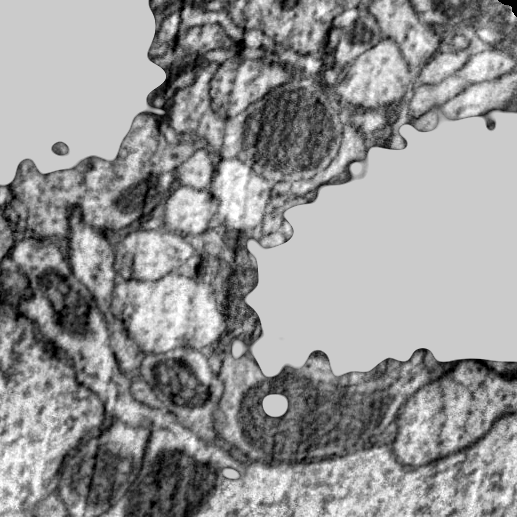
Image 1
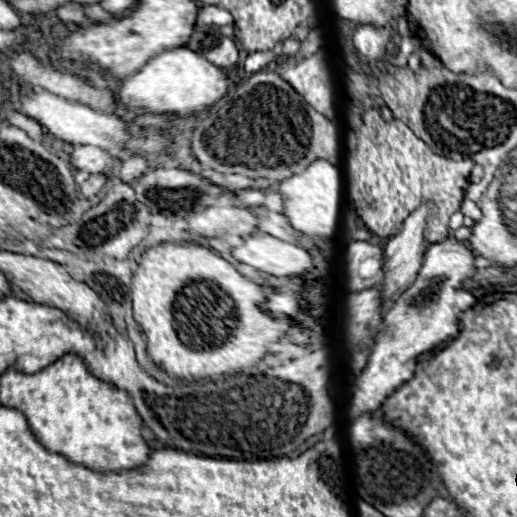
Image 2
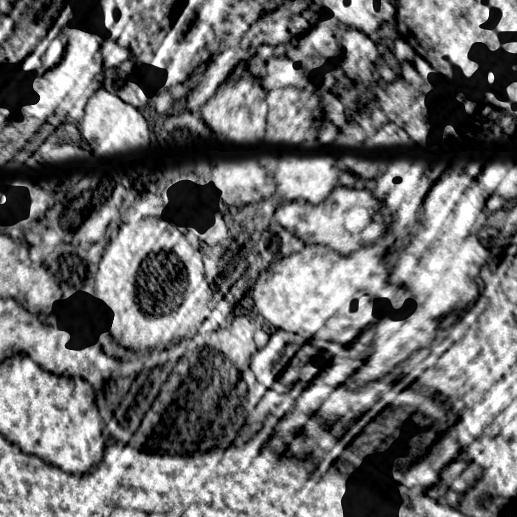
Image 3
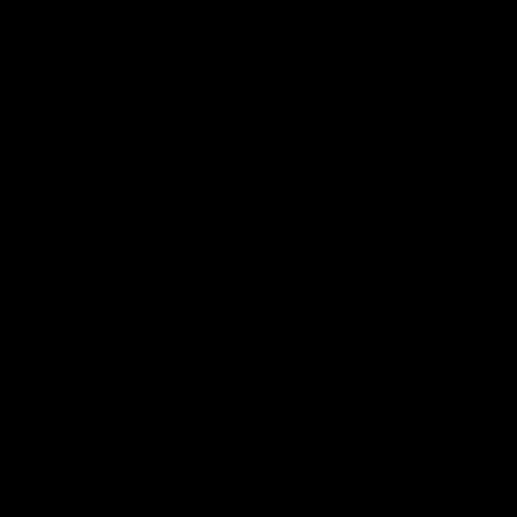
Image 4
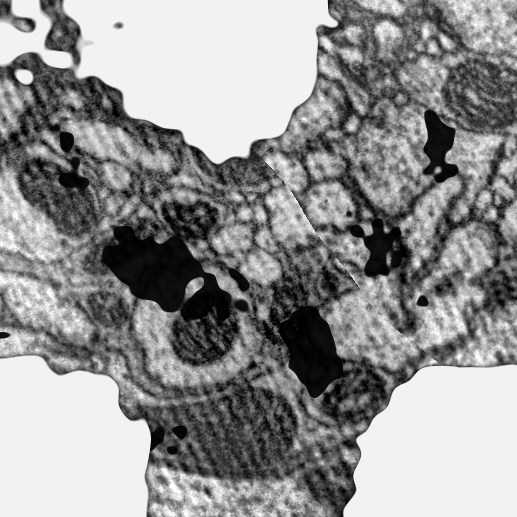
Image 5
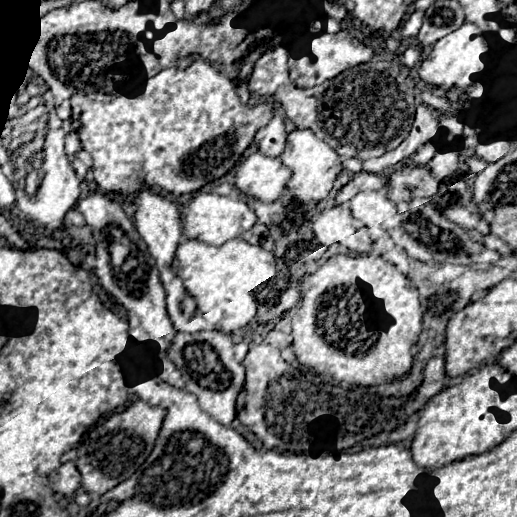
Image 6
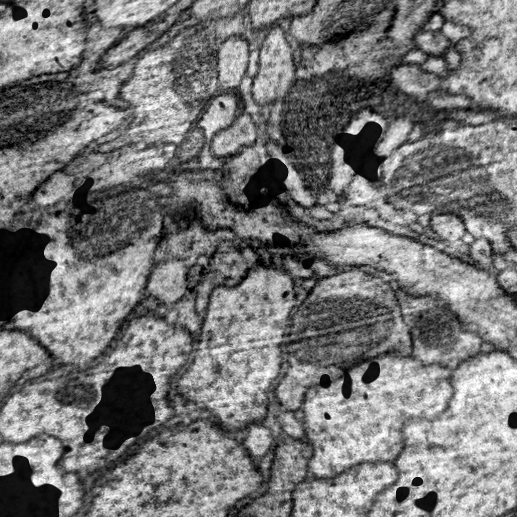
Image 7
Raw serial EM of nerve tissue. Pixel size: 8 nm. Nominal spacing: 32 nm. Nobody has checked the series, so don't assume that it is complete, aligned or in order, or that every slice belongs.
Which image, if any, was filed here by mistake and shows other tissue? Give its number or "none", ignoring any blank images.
7

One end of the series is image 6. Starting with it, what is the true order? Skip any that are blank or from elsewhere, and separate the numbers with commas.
6, 1, 2, 5, 3

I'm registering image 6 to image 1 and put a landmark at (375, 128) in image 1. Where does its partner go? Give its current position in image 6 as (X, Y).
(449, 113)

